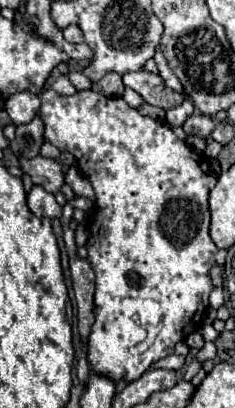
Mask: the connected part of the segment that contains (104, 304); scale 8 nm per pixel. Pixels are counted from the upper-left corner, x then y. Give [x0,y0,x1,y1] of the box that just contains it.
[39,89,217,381]

